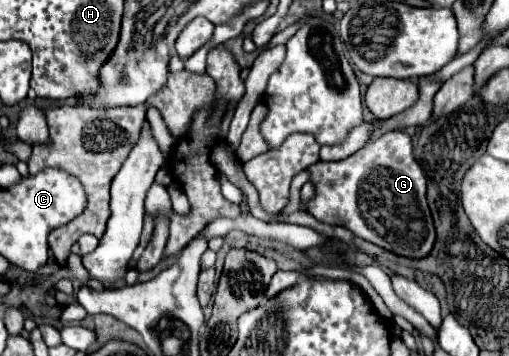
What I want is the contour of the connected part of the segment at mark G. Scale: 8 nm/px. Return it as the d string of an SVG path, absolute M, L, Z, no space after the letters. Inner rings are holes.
M402 130L386 132L376 142L364 146L362 150L354 152L352 156L348 156L340 162L322 162L320 160L320 162L312 164L310 172L312 172L310 180L316 186L316 196L308 204L308 212L316 220L320 220L324 224L332 224L332 226L346 226L358 238L364 238L380 248L400 254L400 256L422 258L422 256L430 254L436 234L434 234L432 216L430 216L430 210L426 204L426 178L424 178L422 168L418 166L418 162L412 156L412 138L406 132L402 132Z

